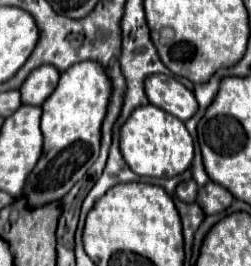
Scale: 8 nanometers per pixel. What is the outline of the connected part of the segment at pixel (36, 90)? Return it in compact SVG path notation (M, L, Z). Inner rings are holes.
M50 64L36 68L26 82L20 86L22 92L22 102L24 104L32 104L32 106L40 106L44 104L44 100L54 92L54 88L58 86L58 78L60 72L58 68L52 68Z

